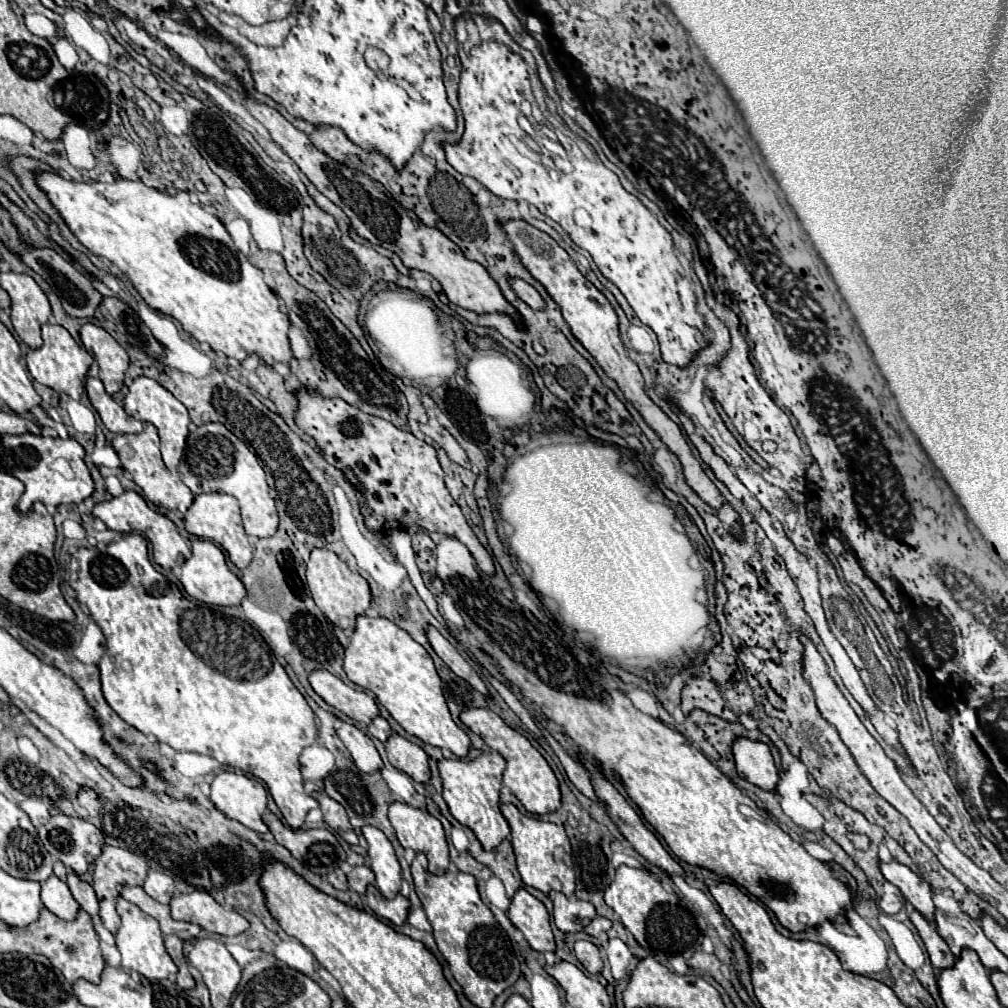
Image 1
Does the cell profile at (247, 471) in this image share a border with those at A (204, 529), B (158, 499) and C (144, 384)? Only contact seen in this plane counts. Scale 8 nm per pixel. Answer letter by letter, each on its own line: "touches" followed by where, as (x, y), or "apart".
A: touches (224, 493)
B: touches (184, 484)
C: touches (184, 448)

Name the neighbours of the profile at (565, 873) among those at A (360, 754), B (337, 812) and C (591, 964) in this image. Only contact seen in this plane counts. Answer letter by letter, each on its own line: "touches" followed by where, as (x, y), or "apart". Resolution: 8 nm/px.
A: apart
B: apart
C: apart

